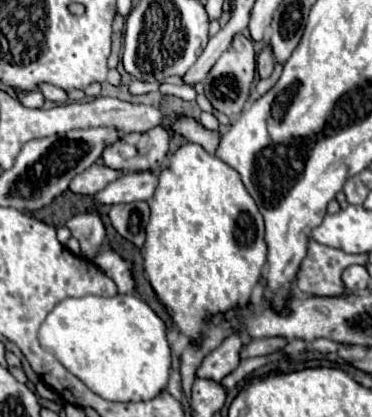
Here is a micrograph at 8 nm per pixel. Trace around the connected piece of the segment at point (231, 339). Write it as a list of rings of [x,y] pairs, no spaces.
[[[231,333],[215,351],[211,351],[201,361],[197,369],[197,377],[221,381],[225,375],[235,371],[235,367],[239,365],[239,355],[237,355],[239,349],[241,349],[241,335]]]

